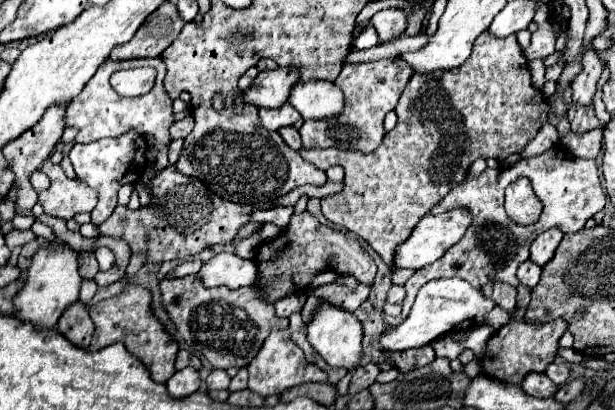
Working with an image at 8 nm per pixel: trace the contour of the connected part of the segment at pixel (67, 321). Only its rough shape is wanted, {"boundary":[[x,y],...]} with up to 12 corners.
{"boundary":[[82,302],[60,316],[56,328],[76,346],[88,348],[94,322]]}

